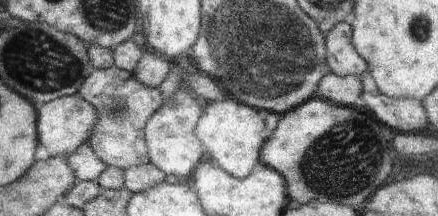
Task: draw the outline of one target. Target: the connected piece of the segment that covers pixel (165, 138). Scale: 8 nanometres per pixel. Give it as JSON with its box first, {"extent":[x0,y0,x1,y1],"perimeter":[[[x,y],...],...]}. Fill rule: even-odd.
{"extent":[147,85,205,178],"perimeter":[[[184,85],[177,96],[167,101],[163,109],[154,116],[147,126],[147,140],[150,144],[151,160],[167,174],[173,174],[181,178],[192,177],[193,172],[202,161],[205,150],[201,141],[197,138],[195,127],[203,114],[204,108],[199,105],[191,88]]]}

